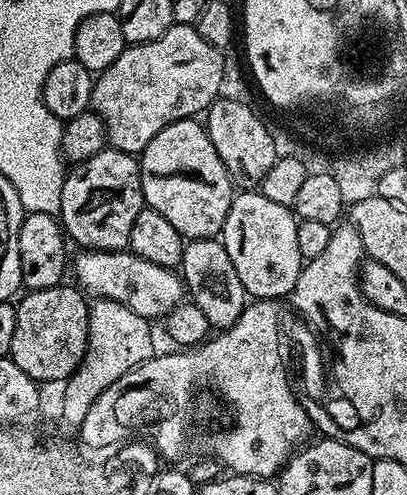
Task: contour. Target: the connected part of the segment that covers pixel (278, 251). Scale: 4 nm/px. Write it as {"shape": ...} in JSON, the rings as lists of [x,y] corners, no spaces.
{"shape":[[[255,189],[233,197],[230,212],[226,212],[222,241],[238,272],[238,280],[242,280],[245,295],[256,300],[281,300],[291,295],[302,269],[297,221],[289,207],[266,200]]]}

